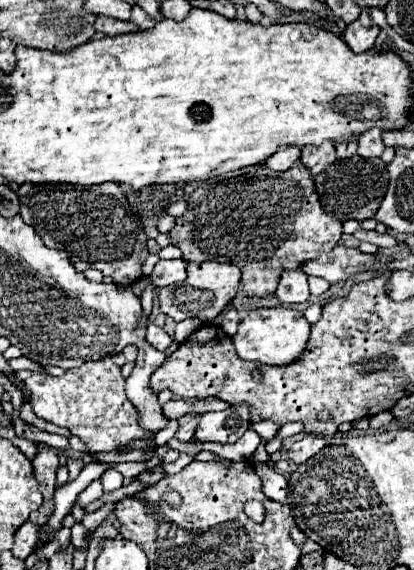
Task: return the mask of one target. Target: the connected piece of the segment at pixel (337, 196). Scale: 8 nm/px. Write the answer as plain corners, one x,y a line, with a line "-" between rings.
353,156
349,160
337,160
329,166
329,170
321,172
315,178
315,188
321,200
323,210
337,218
339,222
357,220
363,222
373,218
385,192
387,192
387,164
381,158
363,160
361,156

